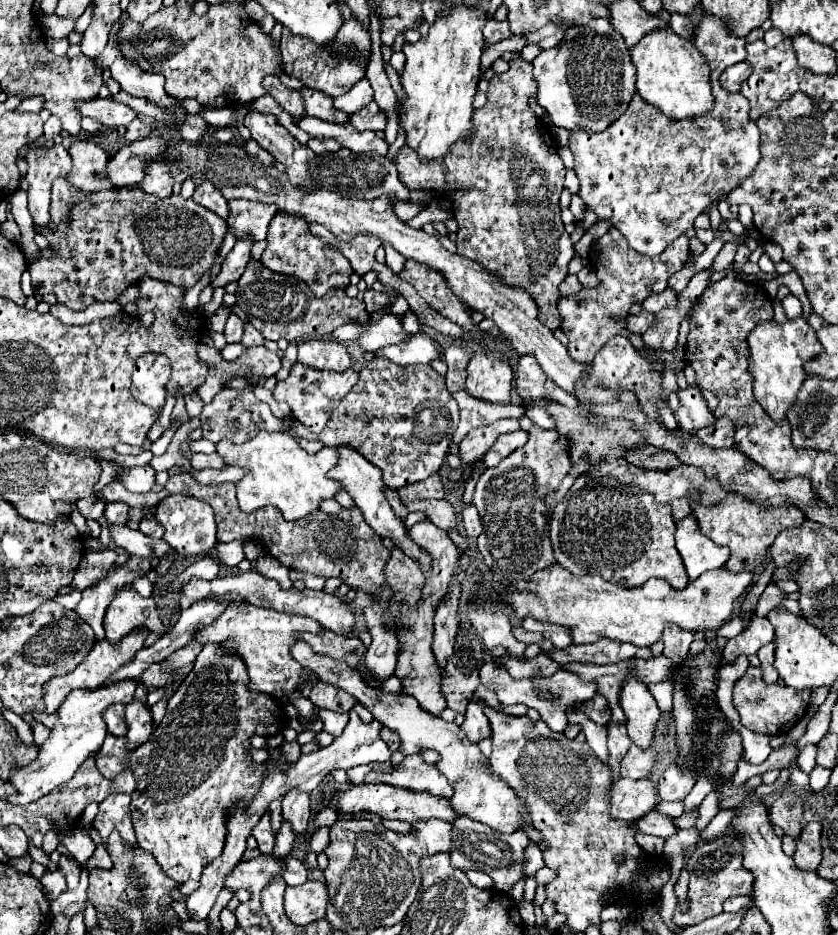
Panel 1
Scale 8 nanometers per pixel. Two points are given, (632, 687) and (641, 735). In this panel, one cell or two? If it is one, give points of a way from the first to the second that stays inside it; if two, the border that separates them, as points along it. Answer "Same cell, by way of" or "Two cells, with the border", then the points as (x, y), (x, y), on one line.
Same cell, by way of (637, 712)

